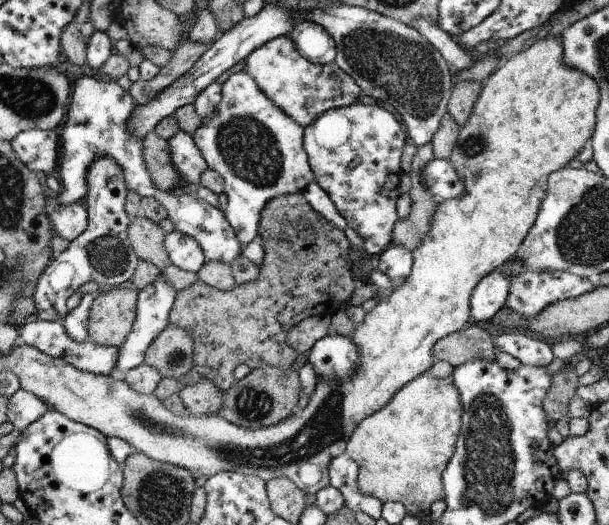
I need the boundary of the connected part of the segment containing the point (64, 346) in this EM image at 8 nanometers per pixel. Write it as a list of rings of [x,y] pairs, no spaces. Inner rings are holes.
[[[30,318],[29,321],[20,326],[20,342],[35,346],[38,350],[44,351],[45,354],[52,355],[54,358],[61,358],[64,362],[71,363],[77,370],[91,372],[92,374],[111,375],[115,362],[117,362],[117,354],[119,349],[115,347],[97,346],[89,340],[85,342],[75,342],[69,334],[67,334],[61,321],[45,321],[36,318]]]

